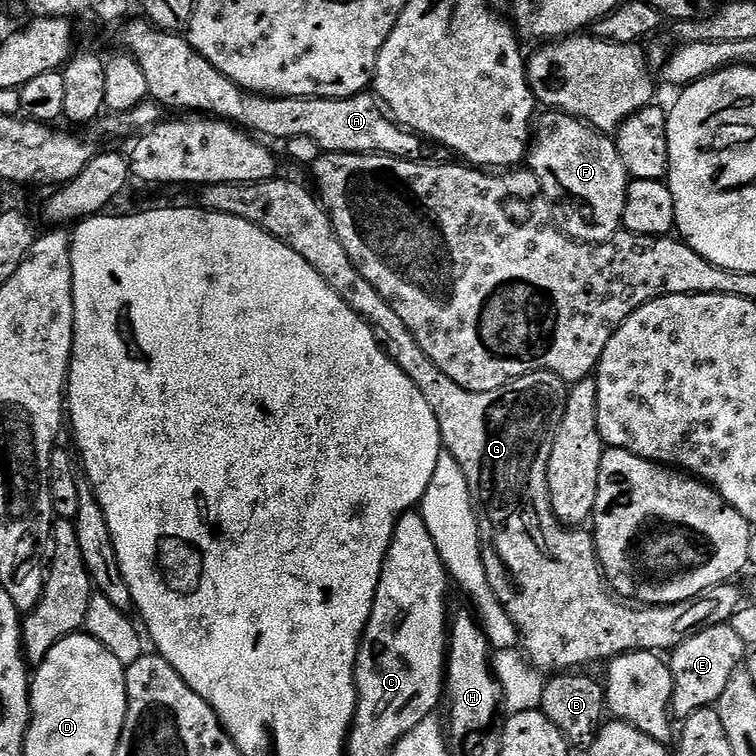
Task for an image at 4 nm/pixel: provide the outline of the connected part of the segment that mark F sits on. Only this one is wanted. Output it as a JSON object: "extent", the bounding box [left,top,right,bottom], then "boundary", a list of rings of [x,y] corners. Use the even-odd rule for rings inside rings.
{"extent":[526,111,630,244],"boundary":[[[545,111],[539,117],[526,164],[538,178],[544,197],[555,205],[554,219],[570,239],[601,244],[621,231],[630,177],[611,135],[565,112]]]}

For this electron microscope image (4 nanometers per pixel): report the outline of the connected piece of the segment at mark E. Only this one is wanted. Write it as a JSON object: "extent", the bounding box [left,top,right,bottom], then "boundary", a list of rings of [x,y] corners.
{"extent":[670,623,746,718],"boundary":[[[731,623],[719,624],[703,628],[698,634],[686,638],[670,653],[672,669],[672,713],[683,718],[694,714],[694,710],[702,710],[715,705],[720,699],[722,690],[726,690],[726,682],[730,682],[732,673],[745,663],[746,645],[742,638],[732,629]]]}

